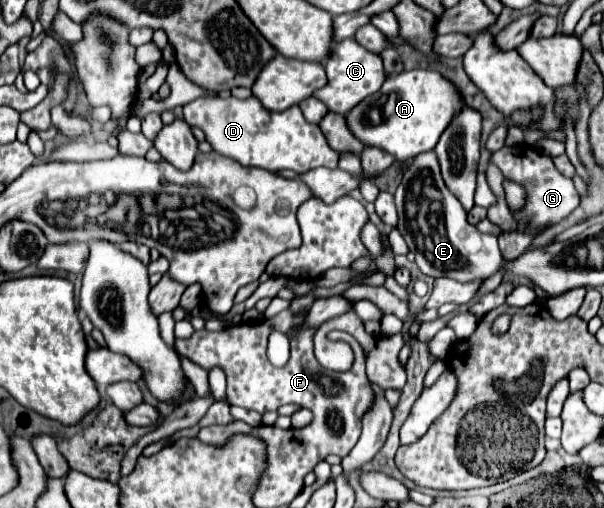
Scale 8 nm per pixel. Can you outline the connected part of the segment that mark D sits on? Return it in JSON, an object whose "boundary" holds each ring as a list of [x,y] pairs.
{"boundary":[[[233,96],[229,98],[196,98],[184,104],[184,120],[190,126],[204,130],[206,140],[212,148],[232,158],[244,166],[258,166],[270,172],[278,170],[294,170],[294,172],[308,172],[308,168],[338,168],[338,158],[316,124],[310,124],[300,114],[298,106],[292,106],[280,114],[267,110],[261,102],[251,96],[240,100]]]}

